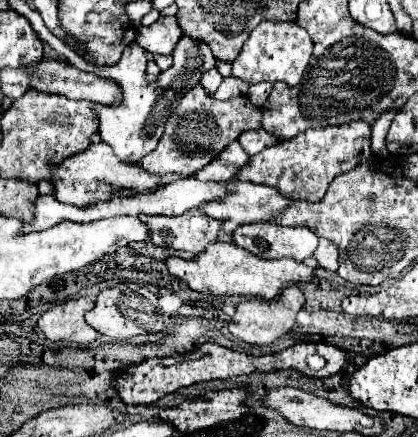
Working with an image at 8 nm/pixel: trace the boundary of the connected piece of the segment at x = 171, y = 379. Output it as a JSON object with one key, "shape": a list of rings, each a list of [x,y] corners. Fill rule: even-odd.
{"shape":[[[312,340],[310,342],[298,342],[298,344],[290,346],[290,348],[284,348],[282,352],[268,354],[268,356],[252,356],[252,354],[236,352],[236,350],[206,342],[206,344],[200,344],[200,346],[192,348],[190,352],[176,354],[174,364],[170,364],[170,366],[164,366],[160,358],[150,358],[150,360],[138,364],[138,366],[126,368],[124,374],[118,378],[116,386],[118,386],[120,398],[124,402],[128,402],[128,404],[152,404],[158,398],[162,398],[164,394],[176,392],[178,388],[184,388],[184,386],[190,386],[190,384],[196,384],[196,382],[216,380],[216,378],[234,378],[234,376],[240,376],[240,374],[250,374],[252,370],[256,370],[256,372],[274,372],[274,370],[292,368],[292,370],[298,370],[298,372],[302,372],[306,376],[312,376],[312,378],[328,378],[328,376],[338,374],[346,366],[348,358],[350,358],[348,350],[342,350],[338,346],[330,346],[326,342],[312,342]],[[312,354],[318,354],[318,356],[322,356],[326,360],[324,368],[312,370],[308,366],[308,356],[312,356]]]}

